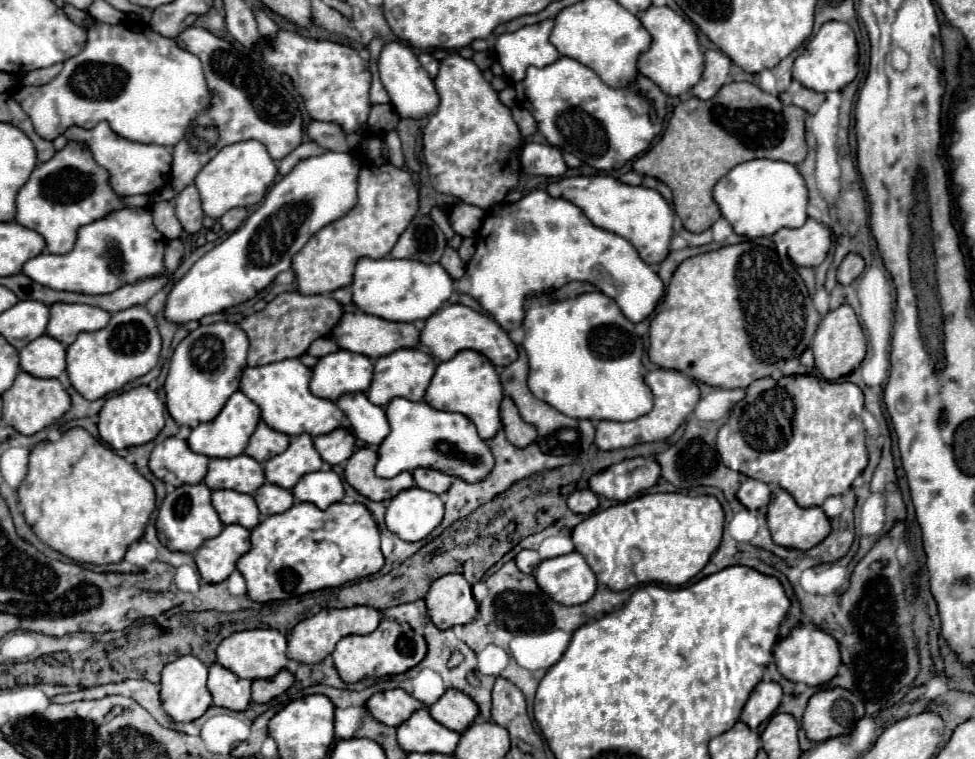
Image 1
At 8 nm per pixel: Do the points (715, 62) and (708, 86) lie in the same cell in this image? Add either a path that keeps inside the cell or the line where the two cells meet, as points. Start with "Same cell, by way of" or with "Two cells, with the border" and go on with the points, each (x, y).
Same cell, by way of (712, 74)

